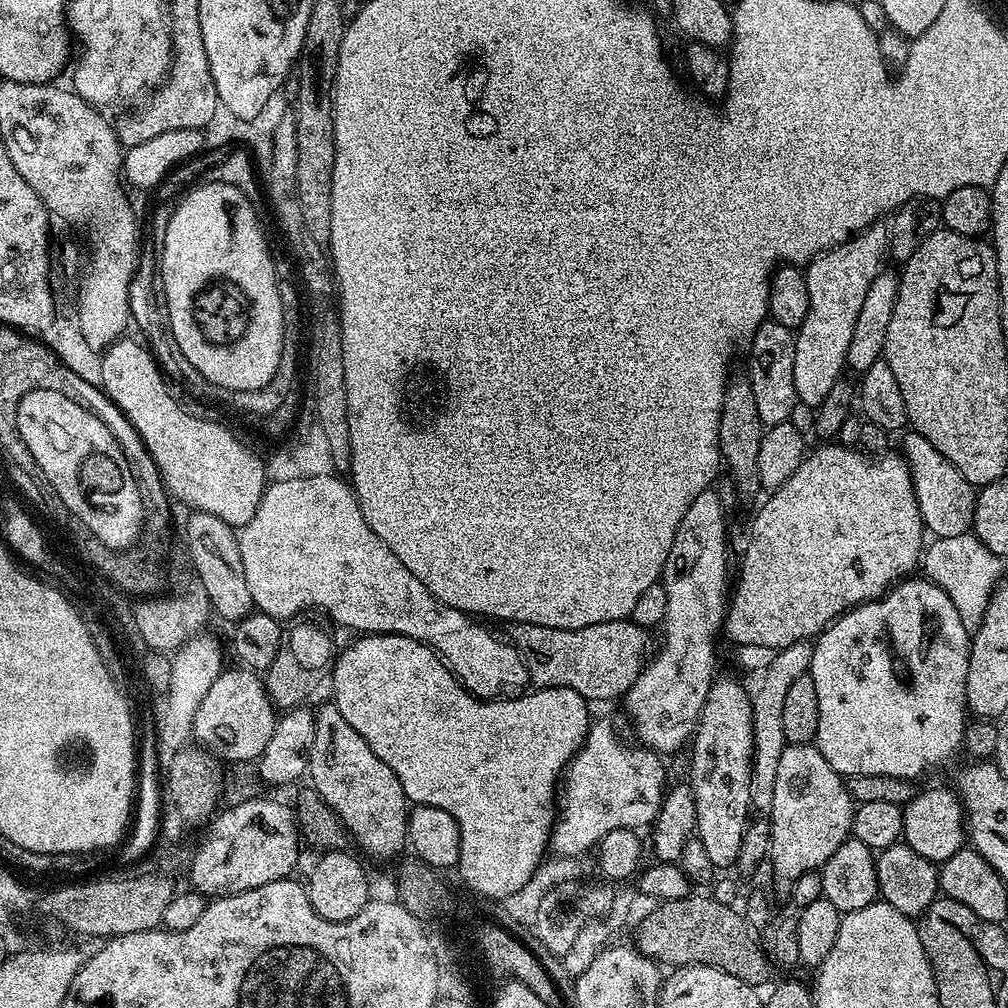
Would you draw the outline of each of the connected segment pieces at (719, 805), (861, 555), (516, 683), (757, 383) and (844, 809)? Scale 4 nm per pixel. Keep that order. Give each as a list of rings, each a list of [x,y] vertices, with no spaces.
[[[717,679],[713,683],[700,711],[691,746],[692,761],[688,764],[686,780],[696,799],[694,836],[702,842],[713,869],[728,868],[740,856],[744,822],[752,803],[754,718],[748,692],[739,679]]]
[[[824,442],[821,448],[816,448],[805,455],[804,461],[782,482],[782,486],[771,493],[772,496],[756,512],[752,520],[752,537],[748,540],[748,549],[744,552],[744,561],[740,564],[740,581],[736,584],[736,593],[731,593],[730,603],[724,617],[723,635],[733,640],[733,645],[739,646],[770,646],[783,649],[800,641],[811,641],[820,635],[829,624],[838,617],[868,600],[879,600],[889,588],[911,577],[917,571],[922,560],[922,549],[925,547],[926,529],[916,501],[916,491],[912,485],[912,475],[908,469],[908,461],[903,455],[888,456],[889,454],[869,454],[855,447],[845,447],[839,442]]]
[[[474,622],[472,632],[452,632],[452,640],[448,640],[448,644],[439,649],[440,659],[448,665],[453,676],[467,692],[482,700],[504,698],[517,690],[527,689],[530,681],[528,668],[524,664],[524,655],[508,643],[507,639],[500,637],[499,640],[498,637],[491,636],[491,631],[487,627],[476,632],[479,626],[479,623]]]
[[[767,319],[753,334],[748,352],[746,375],[754,390],[754,403],[758,405],[758,418],[765,424],[787,424],[791,411],[798,403],[794,390],[794,350],[796,338],[793,329],[782,326],[777,320]]]
[[[815,743],[788,744],[782,750],[779,759],[777,777],[774,783],[773,804],[770,809],[772,816],[772,882],[778,889],[791,889],[793,882],[802,878],[802,874],[823,869],[824,863],[849,839],[852,831],[852,814],[854,801],[847,792],[845,777],[826,762]]]

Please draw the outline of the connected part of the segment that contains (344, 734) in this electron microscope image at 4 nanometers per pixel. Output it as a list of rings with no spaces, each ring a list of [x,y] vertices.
[[[328,702],[314,713],[316,729],[306,773],[307,779],[312,779],[309,780],[311,787],[335,810],[347,835],[360,843],[362,851],[372,856],[399,857],[399,852],[406,848],[410,811],[402,782],[398,782],[394,770],[370,750],[362,734],[342,718],[335,703]]]

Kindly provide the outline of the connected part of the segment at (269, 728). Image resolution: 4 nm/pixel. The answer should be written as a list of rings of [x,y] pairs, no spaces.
[[[243,666],[235,667],[225,667],[224,671],[218,674],[218,678],[214,678],[214,686],[206,690],[206,698],[202,698],[202,706],[198,706],[194,716],[192,735],[197,745],[215,754],[221,761],[258,761],[274,734],[278,712],[265,688],[261,673]]]

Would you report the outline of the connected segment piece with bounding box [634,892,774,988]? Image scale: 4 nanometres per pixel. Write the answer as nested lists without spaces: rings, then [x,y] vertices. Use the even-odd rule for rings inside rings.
[[[696,892],[680,900],[661,901],[637,925],[636,932],[634,942],[639,951],[670,968],[694,964],[714,966],[755,988],[761,986],[774,969],[771,957],[755,942],[755,935],[743,915],[734,906],[720,904],[708,894],[702,896]]]

